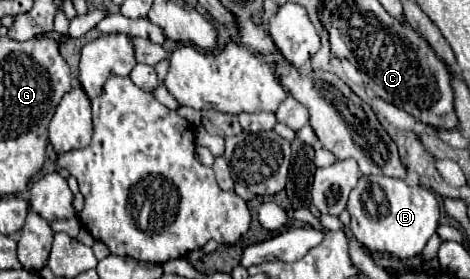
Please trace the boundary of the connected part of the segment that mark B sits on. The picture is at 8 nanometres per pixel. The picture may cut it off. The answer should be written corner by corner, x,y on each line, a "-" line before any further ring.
383,175
361,177
349,195
347,209
351,213
351,231
361,245
371,251
391,253
401,261
419,255
439,223
439,201
433,191
421,185
409,187
403,179

